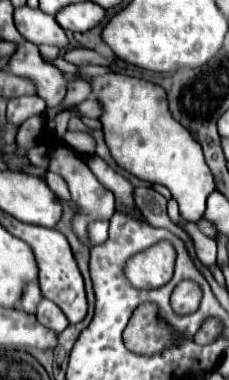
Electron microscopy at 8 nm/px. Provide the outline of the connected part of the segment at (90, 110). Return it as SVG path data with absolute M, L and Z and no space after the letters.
M89 98L89 100L85 100L85 102L81 102L79 106L77 106L77 110L75 112L69 112L69 116L73 116L73 114L83 114L83 116L89 116L89 118L95 118L95 120L99 120L101 118L101 104L95 100L95 98Z

